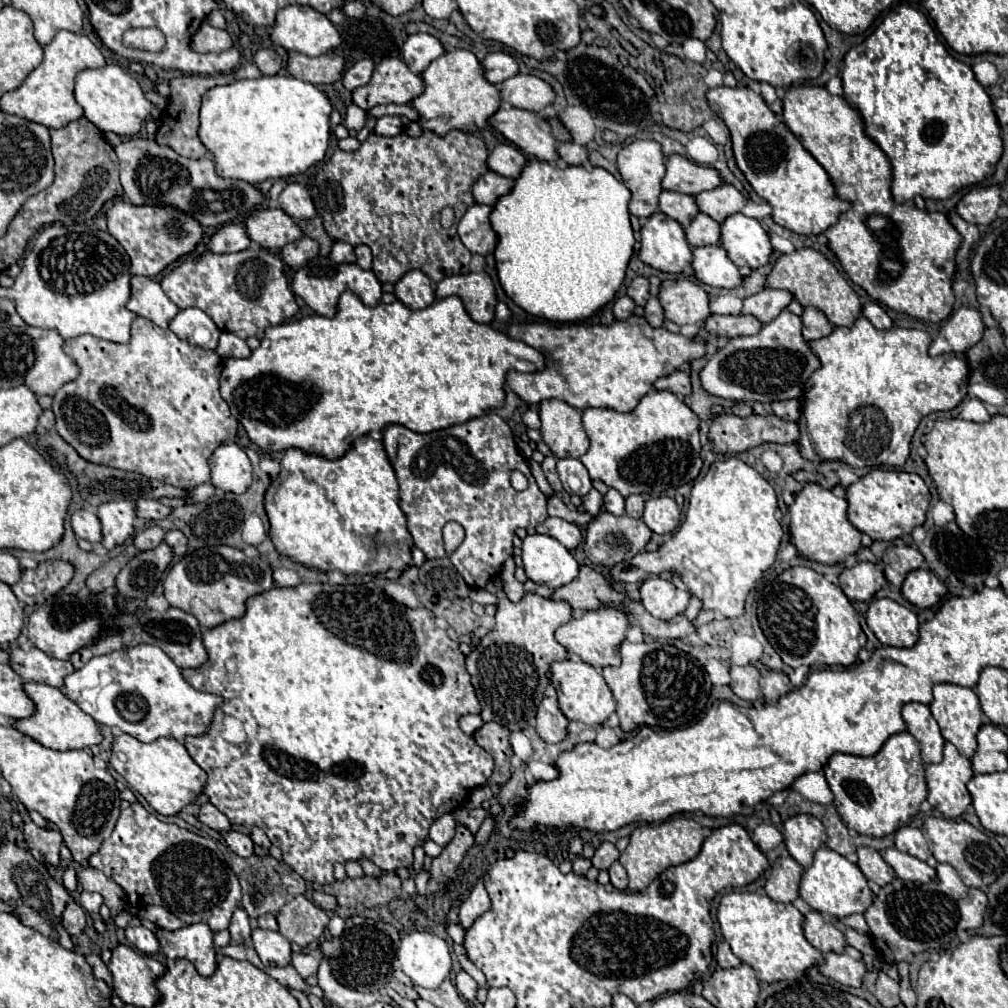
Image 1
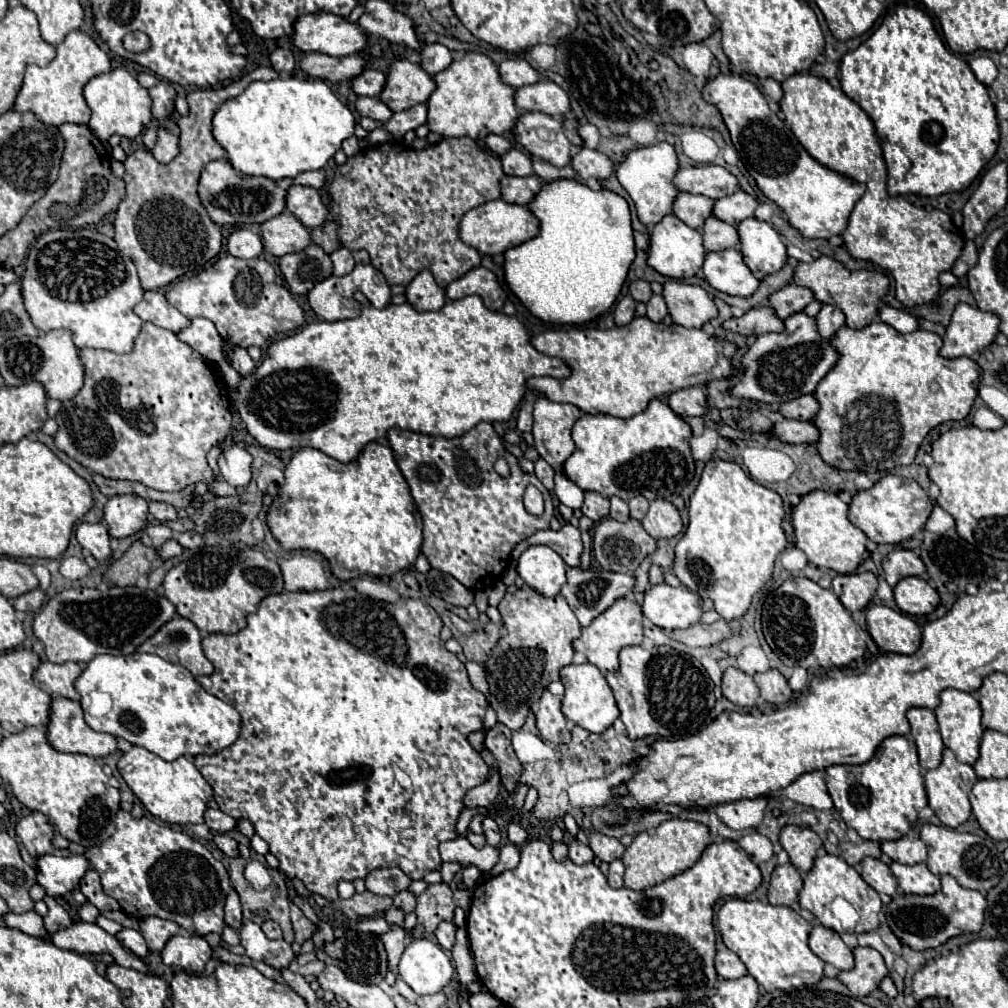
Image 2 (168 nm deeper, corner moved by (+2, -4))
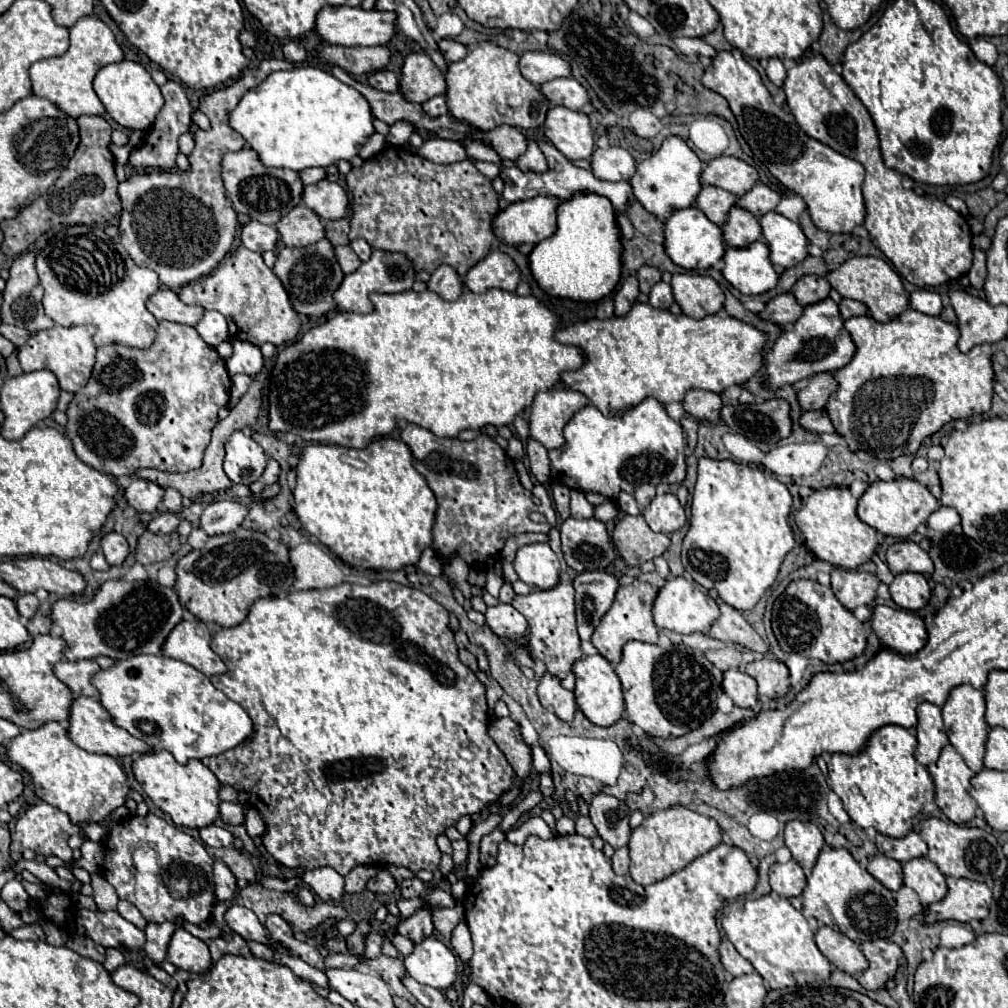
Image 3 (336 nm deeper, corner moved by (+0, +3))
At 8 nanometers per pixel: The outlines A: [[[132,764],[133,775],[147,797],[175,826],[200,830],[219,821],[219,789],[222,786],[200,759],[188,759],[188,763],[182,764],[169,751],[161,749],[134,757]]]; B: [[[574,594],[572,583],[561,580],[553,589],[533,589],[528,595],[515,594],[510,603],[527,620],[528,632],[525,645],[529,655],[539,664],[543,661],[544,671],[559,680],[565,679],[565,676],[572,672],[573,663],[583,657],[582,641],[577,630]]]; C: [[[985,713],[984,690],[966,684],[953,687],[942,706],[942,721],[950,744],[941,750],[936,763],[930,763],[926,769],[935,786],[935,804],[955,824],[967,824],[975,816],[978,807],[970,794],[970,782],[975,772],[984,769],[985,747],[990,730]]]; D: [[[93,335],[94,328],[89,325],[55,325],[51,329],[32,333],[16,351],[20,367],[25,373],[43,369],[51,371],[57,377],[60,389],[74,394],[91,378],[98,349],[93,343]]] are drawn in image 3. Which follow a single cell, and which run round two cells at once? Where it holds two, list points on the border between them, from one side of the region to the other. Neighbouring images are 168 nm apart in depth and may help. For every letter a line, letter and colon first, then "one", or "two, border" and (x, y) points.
A: one
B: one
C: two, border (949, 744), (962, 758), (974, 772)
D: one

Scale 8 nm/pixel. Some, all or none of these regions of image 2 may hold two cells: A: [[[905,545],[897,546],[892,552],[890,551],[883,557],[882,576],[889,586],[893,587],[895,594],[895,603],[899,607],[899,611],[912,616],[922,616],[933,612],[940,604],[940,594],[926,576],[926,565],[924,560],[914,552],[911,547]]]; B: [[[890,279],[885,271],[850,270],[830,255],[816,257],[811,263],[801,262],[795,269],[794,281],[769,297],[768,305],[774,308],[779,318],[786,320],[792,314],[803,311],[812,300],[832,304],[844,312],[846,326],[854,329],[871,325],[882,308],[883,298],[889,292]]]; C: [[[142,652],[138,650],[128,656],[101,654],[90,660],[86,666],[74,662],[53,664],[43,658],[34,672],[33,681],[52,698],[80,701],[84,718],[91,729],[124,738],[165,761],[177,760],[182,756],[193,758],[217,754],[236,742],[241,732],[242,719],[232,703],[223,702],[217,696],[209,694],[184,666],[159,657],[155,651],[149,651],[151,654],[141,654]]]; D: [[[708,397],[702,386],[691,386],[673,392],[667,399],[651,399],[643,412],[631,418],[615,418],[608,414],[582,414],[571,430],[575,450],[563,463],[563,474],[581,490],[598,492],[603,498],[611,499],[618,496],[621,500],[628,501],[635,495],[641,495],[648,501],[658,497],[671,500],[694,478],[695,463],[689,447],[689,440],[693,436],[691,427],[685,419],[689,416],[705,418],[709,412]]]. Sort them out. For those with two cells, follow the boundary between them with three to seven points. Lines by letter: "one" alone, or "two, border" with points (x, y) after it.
A: two, border (924, 577), (908, 575), (903, 577), (893, 587)
B: two, border (792, 282), (808, 287), (815, 298)
C: two, border (83, 666), (82, 672), (74, 682), (74, 688), (80, 695), (80, 700)
D: two, border (666, 399), (666, 403), (684, 419)

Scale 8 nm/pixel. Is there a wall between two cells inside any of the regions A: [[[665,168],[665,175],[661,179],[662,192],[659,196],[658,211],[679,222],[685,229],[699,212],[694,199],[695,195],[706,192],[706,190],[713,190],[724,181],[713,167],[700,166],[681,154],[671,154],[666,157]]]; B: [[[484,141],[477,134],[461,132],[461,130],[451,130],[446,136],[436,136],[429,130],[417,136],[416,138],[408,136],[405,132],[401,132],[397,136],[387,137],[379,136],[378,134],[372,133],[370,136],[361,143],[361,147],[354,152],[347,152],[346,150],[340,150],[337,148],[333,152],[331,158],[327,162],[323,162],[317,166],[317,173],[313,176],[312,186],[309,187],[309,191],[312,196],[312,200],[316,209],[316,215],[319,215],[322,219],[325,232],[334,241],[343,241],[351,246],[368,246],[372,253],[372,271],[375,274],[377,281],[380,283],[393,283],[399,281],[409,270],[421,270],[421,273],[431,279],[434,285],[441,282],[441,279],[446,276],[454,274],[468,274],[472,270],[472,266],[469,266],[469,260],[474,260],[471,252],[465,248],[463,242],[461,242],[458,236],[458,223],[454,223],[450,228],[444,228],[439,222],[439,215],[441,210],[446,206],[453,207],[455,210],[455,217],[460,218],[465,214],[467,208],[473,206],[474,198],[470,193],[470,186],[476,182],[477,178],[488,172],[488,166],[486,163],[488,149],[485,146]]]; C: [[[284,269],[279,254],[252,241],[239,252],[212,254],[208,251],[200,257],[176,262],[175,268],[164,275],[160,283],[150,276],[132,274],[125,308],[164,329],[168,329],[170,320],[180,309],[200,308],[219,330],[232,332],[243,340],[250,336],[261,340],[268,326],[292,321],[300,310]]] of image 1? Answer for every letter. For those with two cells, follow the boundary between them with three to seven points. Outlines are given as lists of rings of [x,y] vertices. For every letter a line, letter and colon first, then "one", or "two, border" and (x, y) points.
A: two, border (662, 190), (678, 191), (690, 194), (693, 197)
B: one
C: two, border (160, 283), (164, 293), (180, 308)

